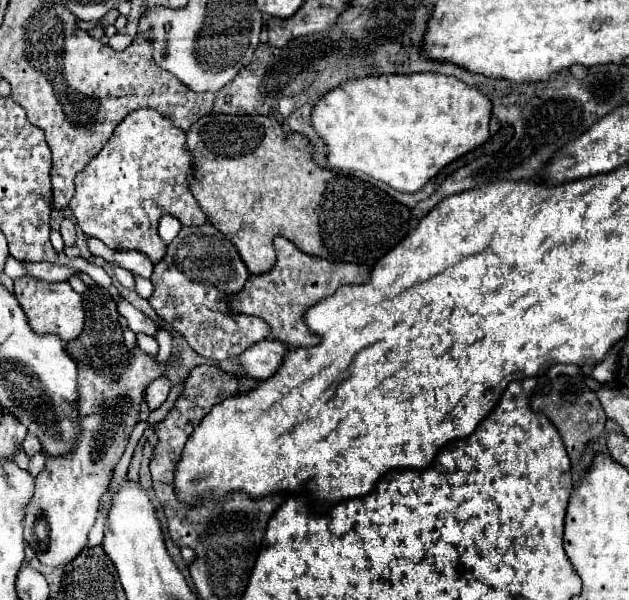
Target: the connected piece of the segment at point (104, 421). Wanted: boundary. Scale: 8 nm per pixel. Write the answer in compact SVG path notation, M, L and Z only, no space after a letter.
M135 351L135 353L131 353L125 373L121 375L119 381L115 381L109 375L97 373L87 363L77 363L79 383L81 383L79 411L81 411L81 423L83 423L81 443L77 443L77 451L73 451L73 455L63 455L61 459L49 459L49 455L47 455L45 471L35 479L35 495L27 507L27 517L25 517L25 541L33 547L35 555L39 557L39 561L43 565L47 565L47 567L67 565L85 549L87 533L97 519L99 501L105 493L105 487L109 485L109 471L113 471L115 465L119 463L119 459L125 451L125 445L129 441L129 435L131 435L133 427L139 423L139 403L143 399L143 391L147 389L147 385L153 379L161 377L165 373L165 367L173 361L175 359L169 357L169 361L165 365L159 365L157 357L151 357L143 351Z

